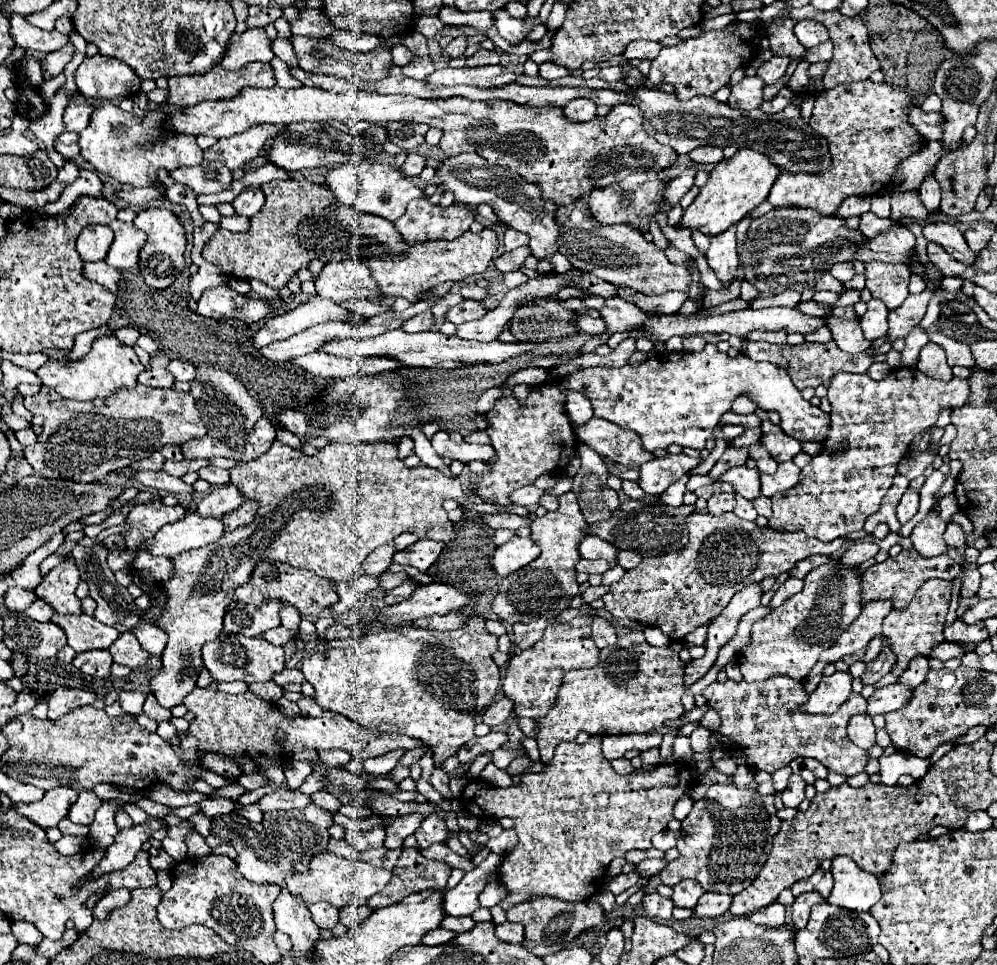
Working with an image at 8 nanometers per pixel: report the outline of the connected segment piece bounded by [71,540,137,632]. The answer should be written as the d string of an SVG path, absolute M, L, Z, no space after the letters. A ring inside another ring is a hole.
M79 540L77 546L71 550L71 556L79 568L79 576L83 582L87 582L91 598L97 602L97 610L95 610L95 620L117 628L119 632L131 632L137 626L137 606L133 602L133 598L129 596L127 588L119 586L113 572L107 566L107 554L109 550L95 542L95 540Z

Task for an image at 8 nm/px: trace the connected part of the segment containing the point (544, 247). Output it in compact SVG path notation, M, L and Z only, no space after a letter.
M459 154L443 160L443 166L437 170L437 178L441 180L441 186L455 194L455 202L475 208L479 204L489 204L497 218L523 234L527 234L529 248L533 250L533 256L543 260L557 252L557 238L559 238L559 224L555 220L557 206L551 200L543 200L539 186L523 180L515 172L507 172L507 168L499 168L495 164L489 164L485 158L471 154Z

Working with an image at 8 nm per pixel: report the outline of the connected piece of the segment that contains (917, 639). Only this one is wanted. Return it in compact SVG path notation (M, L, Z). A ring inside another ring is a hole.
M927 580L911 600L911 604L905 610L891 610L891 614L883 620L883 636L889 640L895 656L897 666L893 670L895 676L901 676L907 668L907 662L915 656L927 656L935 644L943 642L943 624L945 616L949 612L949 596L951 596L953 584L949 580Z

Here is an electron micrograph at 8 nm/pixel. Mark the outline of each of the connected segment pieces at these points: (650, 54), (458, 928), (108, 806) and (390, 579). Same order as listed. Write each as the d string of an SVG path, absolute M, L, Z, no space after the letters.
M631 42L627 48L625 48L625 52L623 52L623 56L625 58L639 58L639 60L643 60L643 58L649 58L649 60L653 60L657 54L659 54L659 50L663 48L663 44L661 42Z
M447 916L445 920L443 920L443 924L441 924L441 928L445 928L445 930L453 930L453 932L457 932L457 934L461 934L461 932L467 932L467 930L471 930L475 926L475 920L471 918L471 916L459 916L459 918L451 918L451 916Z
M111 798L111 800L103 800L101 808L97 810L97 816L93 820L93 824L89 826L91 830L91 844L97 848L107 848L113 838L119 832L119 826L115 824L115 814L123 808L123 800L119 798Z
M387 572L385 576L381 576L381 588L383 588L383 590L391 590L391 588L403 584L403 580L409 580L409 578L411 578L411 576L405 574L405 572L395 572L395 574Z

